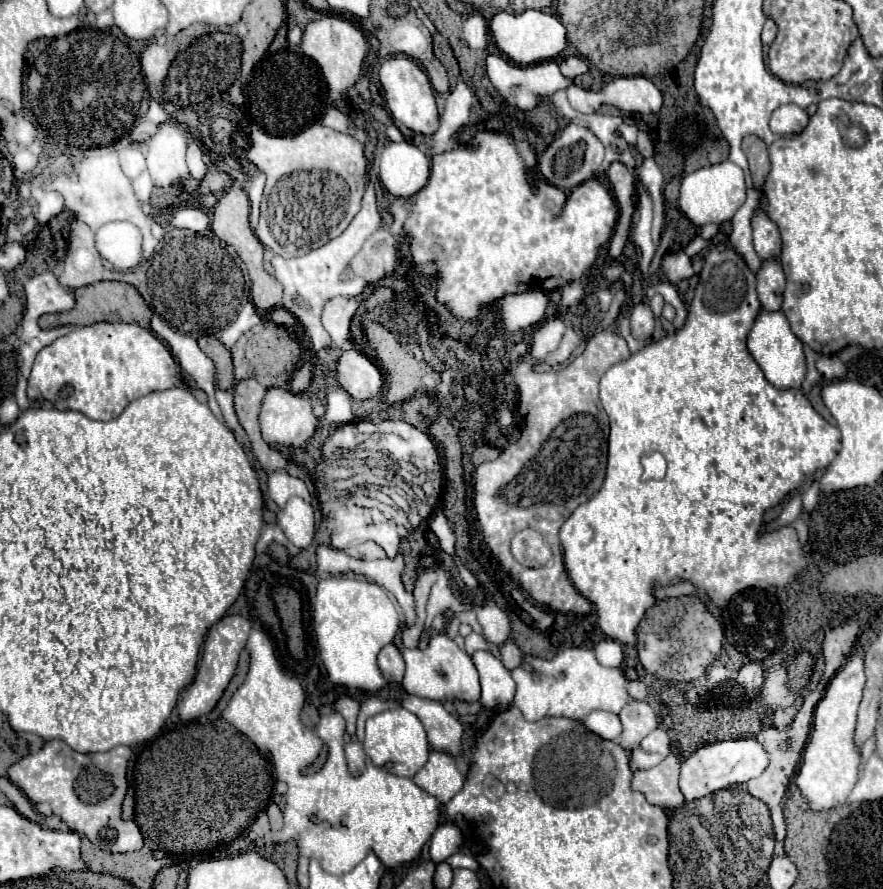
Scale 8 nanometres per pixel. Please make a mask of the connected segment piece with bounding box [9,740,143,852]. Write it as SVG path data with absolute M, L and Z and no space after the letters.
M51 740L45 742L43 750L31 752L29 756L23 756L9 768L9 778L15 786L19 786L27 798L37 804L37 802L47 802L53 808L53 814L59 816L69 830L85 834L95 846L109 850L109 852L135 852L141 850L143 846L143 836L139 834L139 828L135 822L125 822L121 818L121 802L127 790L127 762L131 758L131 748L129 746L115 746L109 752L103 754L79 754L71 750L65 742Z

